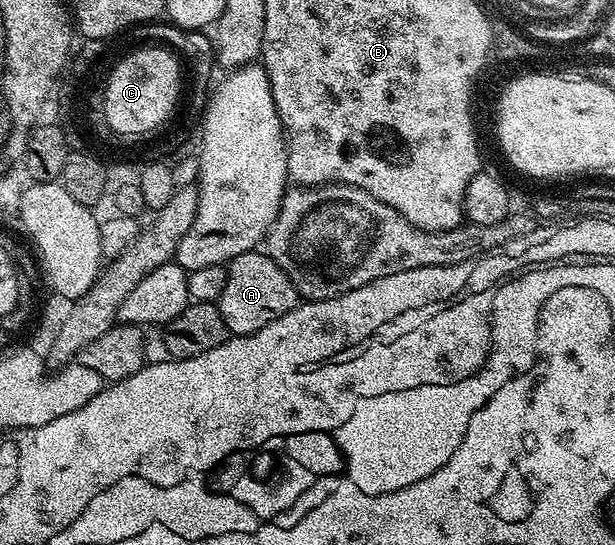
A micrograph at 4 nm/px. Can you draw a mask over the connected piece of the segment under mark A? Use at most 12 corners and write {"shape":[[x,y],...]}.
{"shape":[[256,249],[227,264],[216,304],[230,335],[267,328],[299,304]]}

